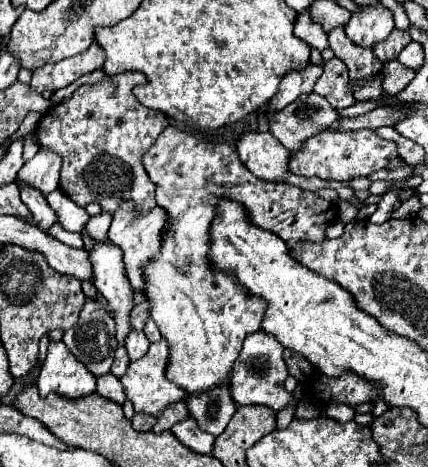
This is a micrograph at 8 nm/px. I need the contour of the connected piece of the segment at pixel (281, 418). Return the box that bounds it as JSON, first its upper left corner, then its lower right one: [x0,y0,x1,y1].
[276,407,294,429]

